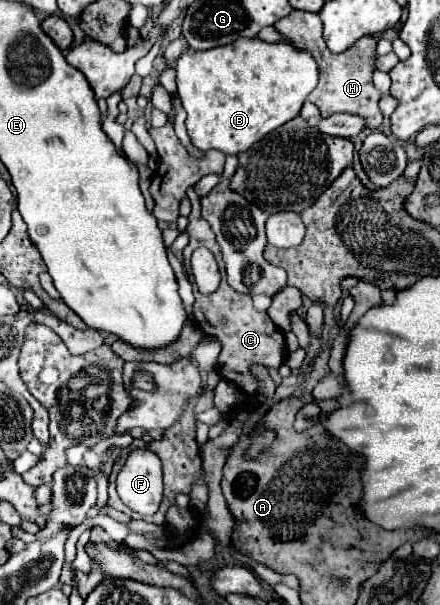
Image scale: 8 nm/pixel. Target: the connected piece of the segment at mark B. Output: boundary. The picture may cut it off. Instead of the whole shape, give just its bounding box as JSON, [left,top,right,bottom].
[177,37,319,155]

